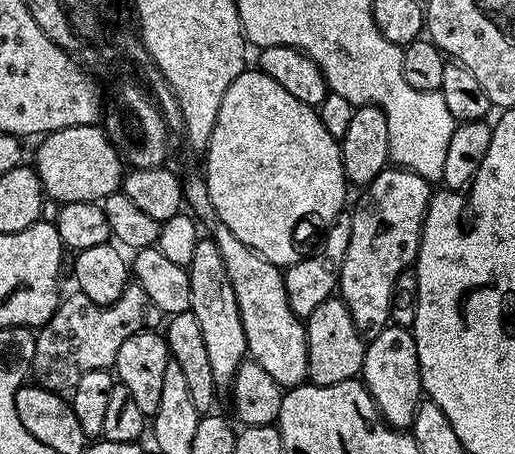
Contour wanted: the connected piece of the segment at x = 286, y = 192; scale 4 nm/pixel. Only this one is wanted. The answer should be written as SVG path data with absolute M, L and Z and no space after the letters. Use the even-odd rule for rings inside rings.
M245 68L236 77L234 84L230 84L230 88L226 88L226 96L222 96L222 108L218 108L218 120L214 124L214 132L208 141L206 157L208 157L206 177L210 188L210 200L216 209L217 219L224 222L226 228L230 228L230 232L234 232L234 236L238 236L238 240L242 240L242 244L246 244L275 266L287 268L307 258L317 249L322 235L331 226L332 221L345 209L346 179L338 139L330 136L330 132L326 132L326 124L322 124L319 113L313 107L302 104L302 100L298 100L295 96L290 96L290 92L286 92L286 88L282 88L282 84L270 80L270 76L266 76L259 68Z

